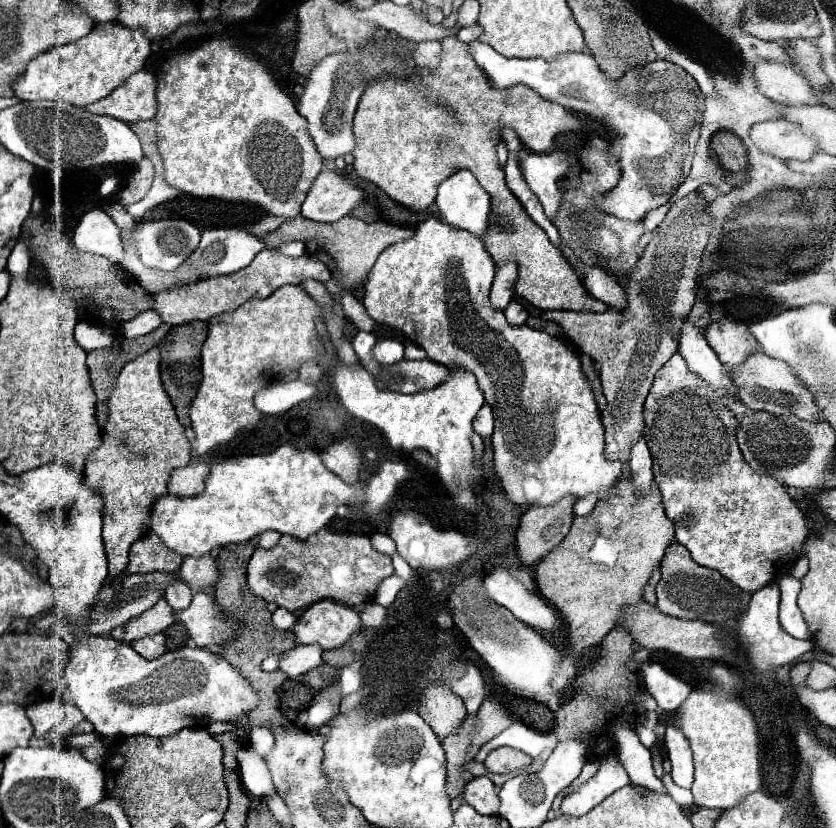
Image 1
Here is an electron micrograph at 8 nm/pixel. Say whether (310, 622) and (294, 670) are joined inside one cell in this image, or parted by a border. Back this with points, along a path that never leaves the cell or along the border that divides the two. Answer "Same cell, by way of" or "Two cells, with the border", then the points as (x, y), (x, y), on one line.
Two cells, with the border (296, 645), (317, 644), (320, 645), (324, 650)

